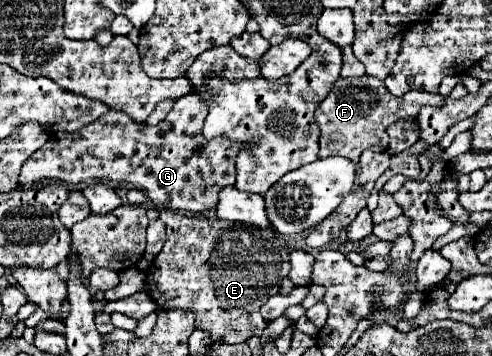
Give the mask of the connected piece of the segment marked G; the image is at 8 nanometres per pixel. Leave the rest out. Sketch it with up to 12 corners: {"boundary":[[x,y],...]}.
{"boundary":[[206,105],[156,127],[108,111],[54,135],[18,183],[126,181],[158,209],[212,211],[242,145]]}

